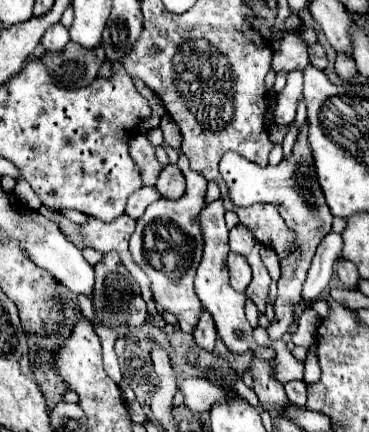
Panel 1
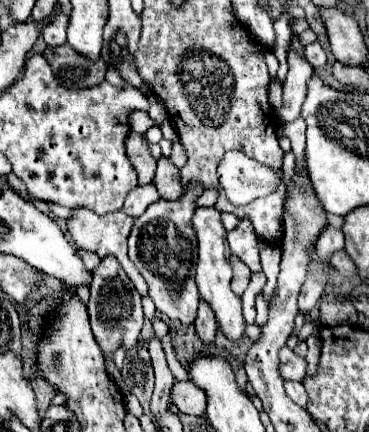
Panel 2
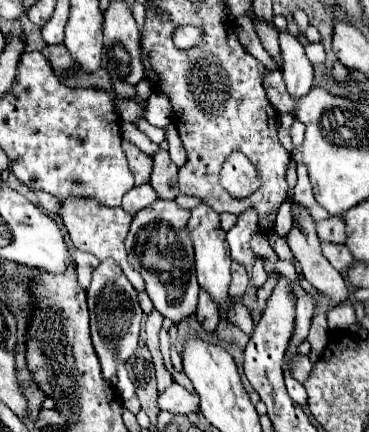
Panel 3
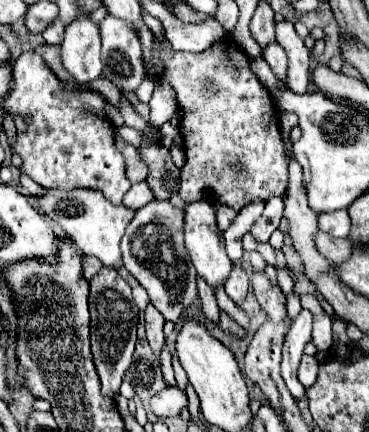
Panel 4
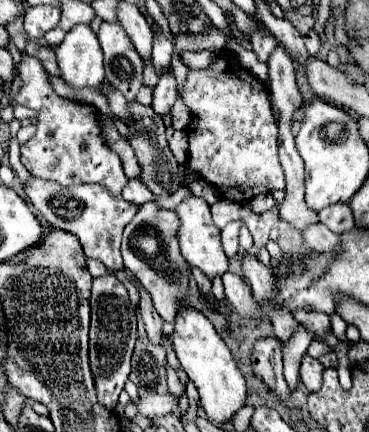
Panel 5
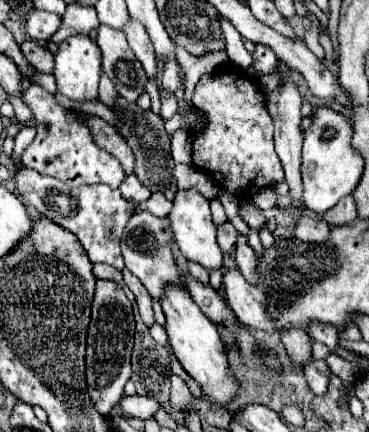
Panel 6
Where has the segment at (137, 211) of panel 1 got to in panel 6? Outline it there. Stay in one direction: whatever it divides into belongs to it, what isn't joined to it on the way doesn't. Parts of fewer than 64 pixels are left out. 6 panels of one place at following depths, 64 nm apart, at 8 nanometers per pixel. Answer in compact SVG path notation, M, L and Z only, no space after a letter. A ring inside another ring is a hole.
M132 174L124 180L124 184L120 186L120 192L122 192L122 198L128 200L128 202L134 202L134 204L142 204L150 198L150 190L146 186L140 184L140 180Z

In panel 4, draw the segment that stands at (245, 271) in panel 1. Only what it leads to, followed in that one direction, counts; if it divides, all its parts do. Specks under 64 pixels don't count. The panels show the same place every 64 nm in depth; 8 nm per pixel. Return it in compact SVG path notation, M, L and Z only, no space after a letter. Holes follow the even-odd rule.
M234 268L224 288L226 288L226 294L236 304L242 304L244 302L244 296L248 294L248 276L246 276L246 272L240 270L240 268Z

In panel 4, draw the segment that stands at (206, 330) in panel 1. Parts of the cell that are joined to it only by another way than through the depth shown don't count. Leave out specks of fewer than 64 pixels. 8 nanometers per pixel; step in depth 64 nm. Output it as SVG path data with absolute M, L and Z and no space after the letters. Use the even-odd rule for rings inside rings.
M198 280L198 296L202 300L202 314L204 314L204 318L208 318L212 324L218 324L220 308L216 304L214 292L208 288L208 284L204 284L204 280Z

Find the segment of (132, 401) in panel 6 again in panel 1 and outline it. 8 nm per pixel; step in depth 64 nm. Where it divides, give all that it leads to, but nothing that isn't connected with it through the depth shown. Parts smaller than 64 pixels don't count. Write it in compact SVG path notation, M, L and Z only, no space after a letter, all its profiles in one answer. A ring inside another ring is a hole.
M186 378L178 388L184 394L184 404L192 412L208 412L220 400L228 402L232 398L232 394L236 394L234 388L224 390L208 380L202 380L202 378Z

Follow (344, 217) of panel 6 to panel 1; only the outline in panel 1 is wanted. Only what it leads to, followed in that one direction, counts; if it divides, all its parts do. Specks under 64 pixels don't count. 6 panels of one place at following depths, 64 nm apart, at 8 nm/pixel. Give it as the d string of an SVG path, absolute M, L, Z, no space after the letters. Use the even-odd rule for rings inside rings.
M330 232L320 248L316 250L316 256L312 260L312 268L308 270L308 278L304 282L302 296L306 300L318 300L322 298L322 292L328 288L328 282L334 274L334 262L340 256L342 248L342 236L336 232Z

